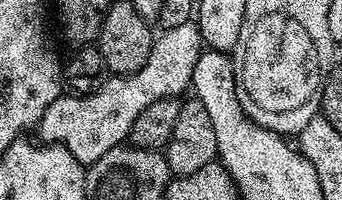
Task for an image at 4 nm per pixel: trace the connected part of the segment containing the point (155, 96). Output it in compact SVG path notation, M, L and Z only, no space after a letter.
M195 22L178 25L178 29L161 30L155 36L150 49L150 57L146 61L146 65L142 65L142 69L138 69L132 75L112 75L91 95L64 93L59 99L54 100L40 117L38 130L44 134L41 136L45 140L70 149L70 153L74 153L74 157L82 164L90 165L94 161L98 161L98 157L102 157L102 153L121 146L131 136L134 121L138 121L138 113L142 113L142 109L146 109L146 105L154 105L154 101L183 96L183 91L187 92L191 88L194 65L198 65L201 50L200 28L196 26Z

